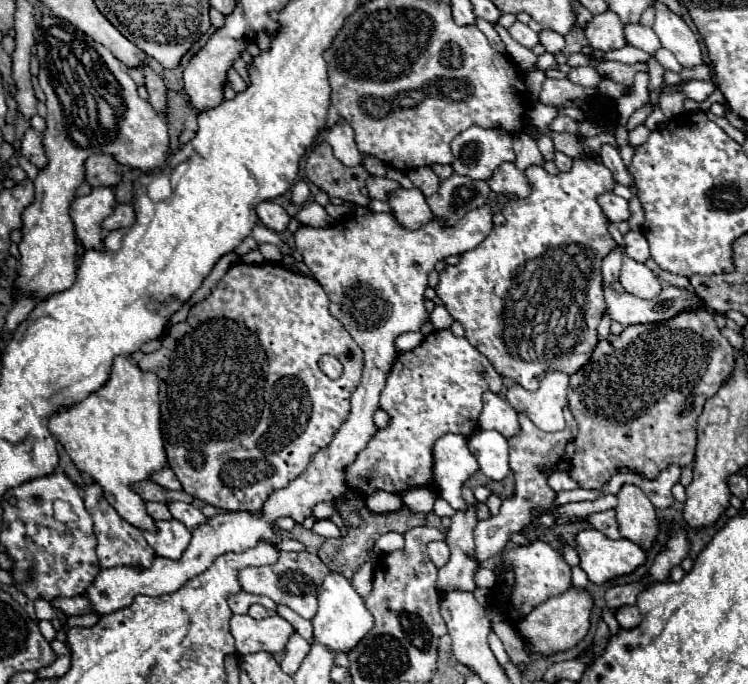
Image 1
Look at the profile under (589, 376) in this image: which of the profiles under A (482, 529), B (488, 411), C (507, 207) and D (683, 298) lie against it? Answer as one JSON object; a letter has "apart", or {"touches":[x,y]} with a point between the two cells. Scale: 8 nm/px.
{"A":{"touches":[576,423]},"B":"apart","C":{"touches":[587,361]},"D":{"touches":[667,320]}}

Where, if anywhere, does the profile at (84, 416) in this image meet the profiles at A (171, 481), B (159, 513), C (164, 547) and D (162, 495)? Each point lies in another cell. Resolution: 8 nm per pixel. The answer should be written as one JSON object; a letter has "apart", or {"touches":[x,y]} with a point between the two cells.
{"A":{"touches":[157,471]},"B":{"touches":[148,512]},"C":{"touches":[150,530]},"D":{"touches":[140,492]}}

